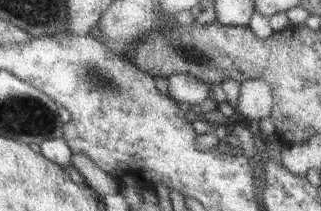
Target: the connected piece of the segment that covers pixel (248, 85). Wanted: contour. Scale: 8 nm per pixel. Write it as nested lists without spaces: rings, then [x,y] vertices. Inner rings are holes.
[[[250,79],[242,83],[242,91],[236,108],[240,112],[240,121],[259,121],[271,118],[275,109],[270,86],[264,79]]]

